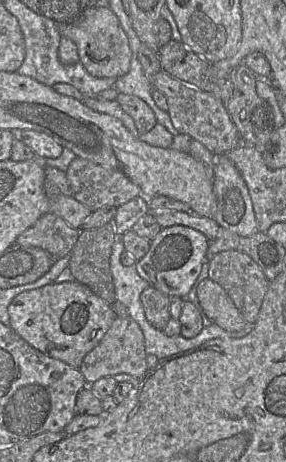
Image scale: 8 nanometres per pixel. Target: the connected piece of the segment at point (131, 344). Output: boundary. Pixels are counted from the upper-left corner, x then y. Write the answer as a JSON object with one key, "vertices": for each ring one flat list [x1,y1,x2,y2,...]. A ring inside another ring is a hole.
{"vertices":[[116,317,99,343,88,352,79,367,88,385,104,376,126,373,141,377,148,369,144,334,140,326,130,317]]}

